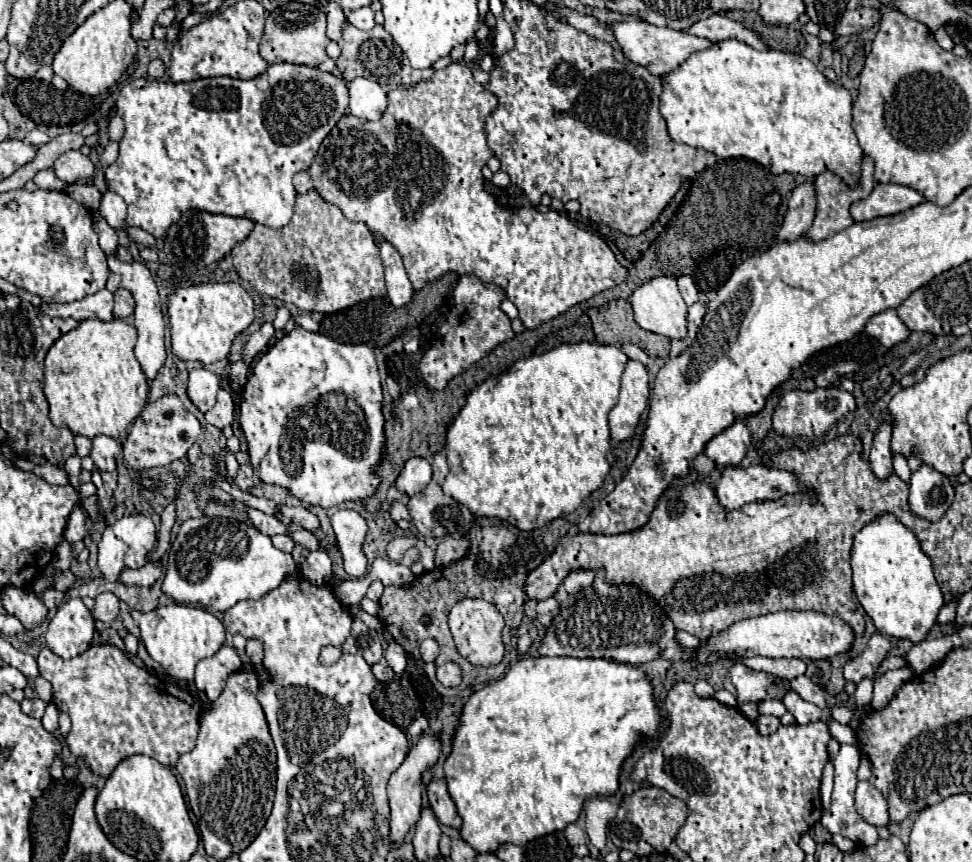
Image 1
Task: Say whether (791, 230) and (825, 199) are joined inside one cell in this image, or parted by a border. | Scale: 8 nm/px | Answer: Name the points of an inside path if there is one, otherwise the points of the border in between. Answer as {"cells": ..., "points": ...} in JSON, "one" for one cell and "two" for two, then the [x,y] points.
{"cells":"two","points":[[806,236],[806,233],[808,233],[810,227],[812,227],[813,225],[816,210],[816,194],[813,194],[812,180]]}

